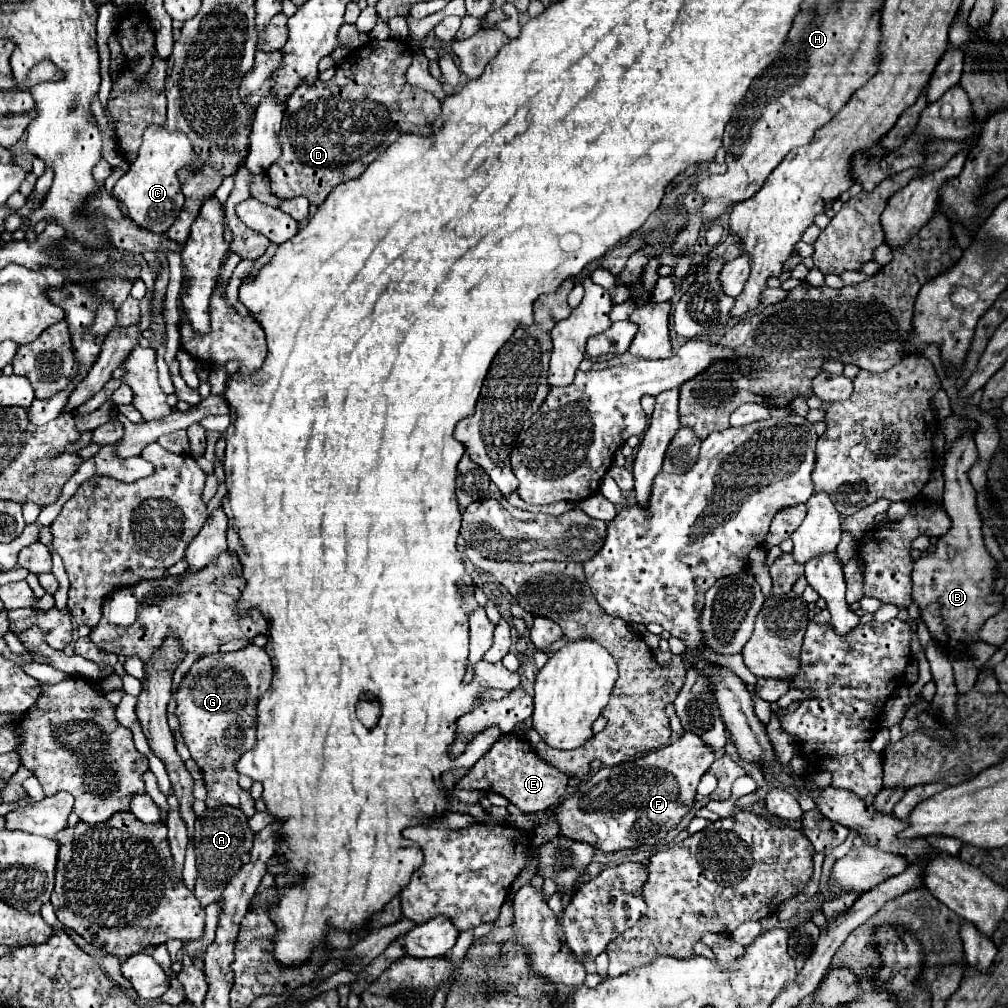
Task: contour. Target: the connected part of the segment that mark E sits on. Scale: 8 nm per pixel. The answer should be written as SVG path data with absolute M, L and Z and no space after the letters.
M507 733L503 735L493 747L473 765L473 769L455 785L455 789L469 789L469 791L489 791L503 795L509 803L519 807L523 813L543 811L551 805L559 803L569 787L569 777L561 775L553 765L543 761L529 741Z

